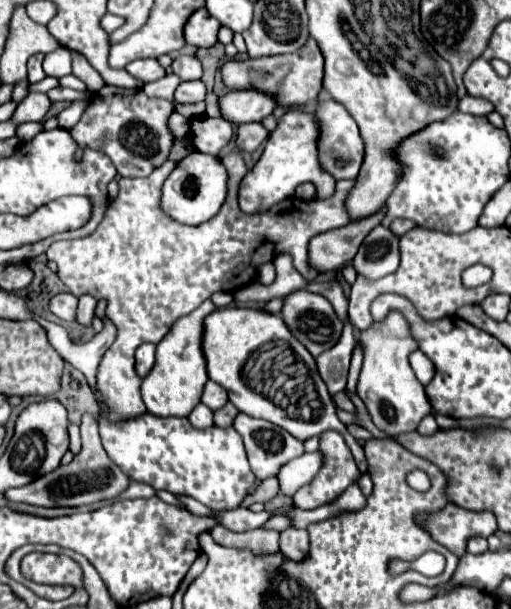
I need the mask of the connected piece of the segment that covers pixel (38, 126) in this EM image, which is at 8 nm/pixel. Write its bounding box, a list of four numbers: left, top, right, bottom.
[16,123,42,141]

